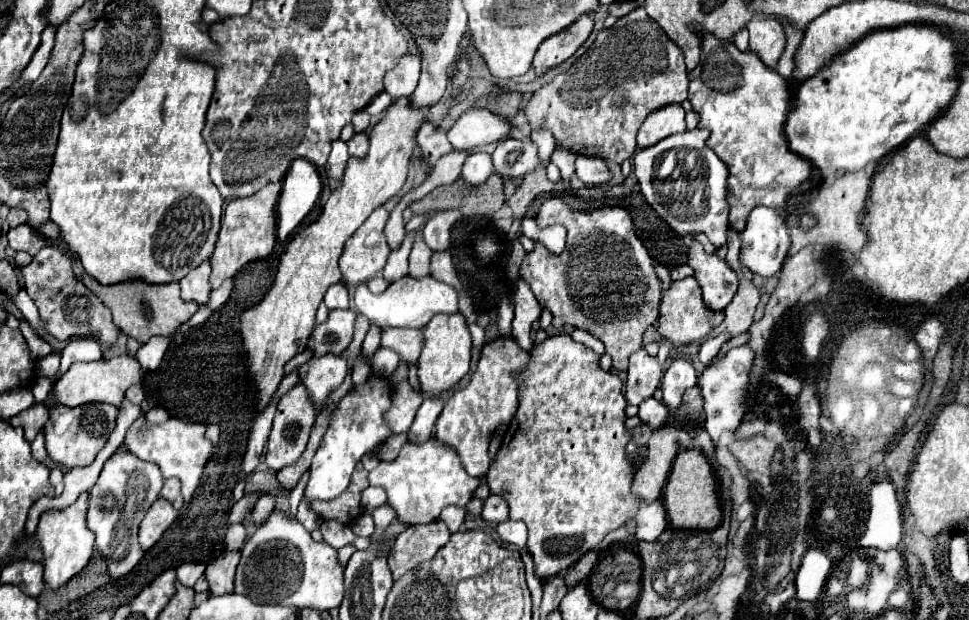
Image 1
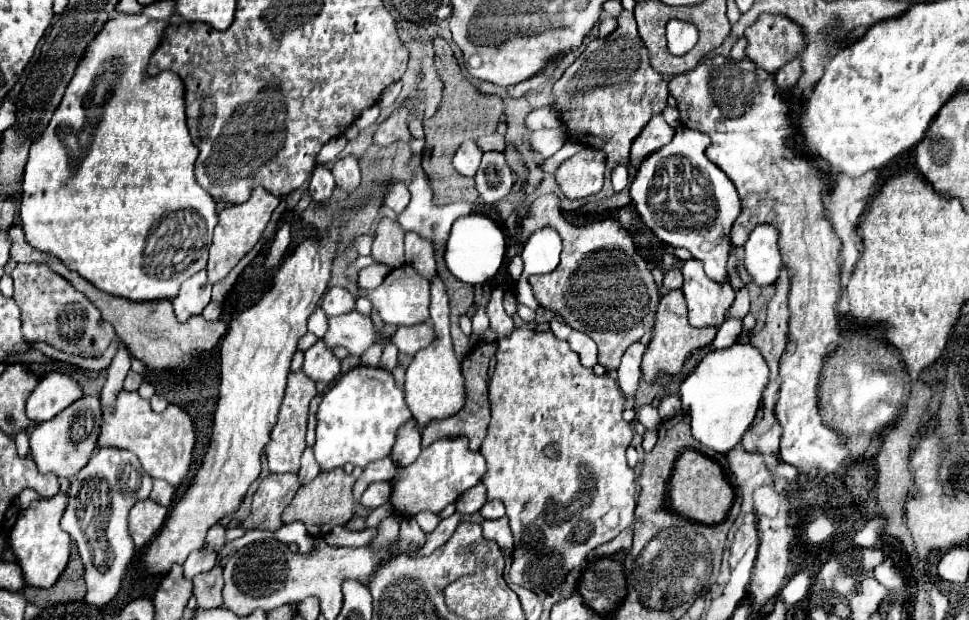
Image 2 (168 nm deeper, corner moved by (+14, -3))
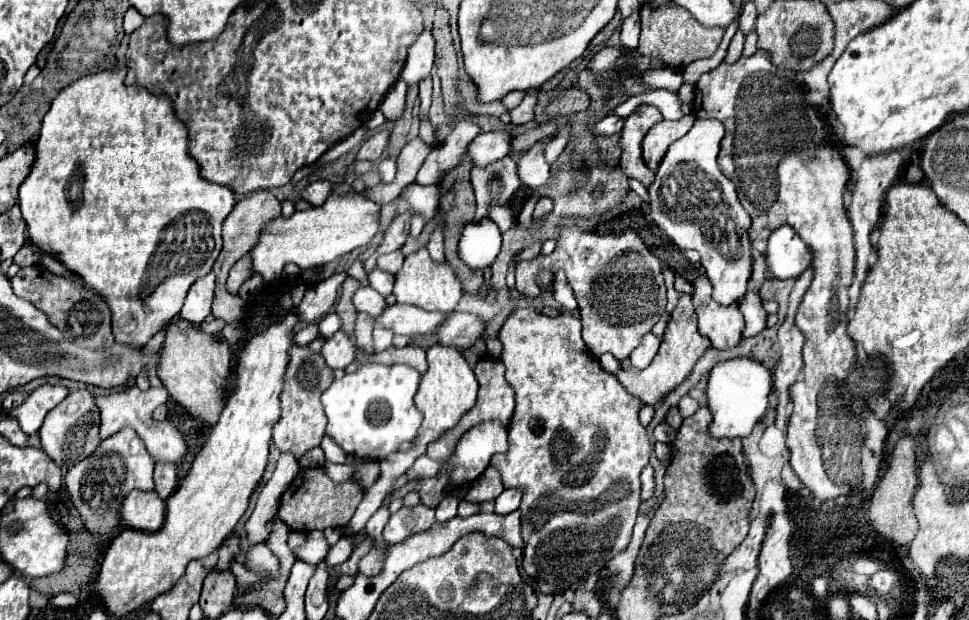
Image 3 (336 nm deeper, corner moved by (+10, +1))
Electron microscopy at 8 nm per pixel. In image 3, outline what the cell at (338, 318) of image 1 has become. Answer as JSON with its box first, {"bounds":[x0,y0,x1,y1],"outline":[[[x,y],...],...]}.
{"bounds":[373,304,445,336],"outline":[[[393,304],[383,310],[377,318],[373,318],[375,326],[383,326],[393,334],[415,336],[415,334],[433,334],[437,326],[445,320],[441,312],[425,312],[417,306],[407,304]]]}

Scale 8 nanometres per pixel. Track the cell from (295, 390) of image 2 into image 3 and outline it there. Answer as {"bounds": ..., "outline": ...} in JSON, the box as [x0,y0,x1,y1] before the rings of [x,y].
{"bounds":[273,346,333,458],"outline":[[[293,346],[289,356],[291,360],[281,392],[281,418],[273,426],[273,442],[281,452],[291,452],[295,458],[301,458],[307,450],[319,446],[325,436],[325,414],[319,398],[331,386],[333,370],[325,364],[321,354],[315,354],[303,346]]]}

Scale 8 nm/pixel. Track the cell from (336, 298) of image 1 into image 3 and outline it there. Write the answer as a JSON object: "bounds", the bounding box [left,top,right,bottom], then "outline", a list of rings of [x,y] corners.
{"bounds":[351,286,387,316],"outline":[[[365,286],[365,288],[359,288],[353,298],[351,298],[353,306],[357,312],[367,312],[369,316],[377,316],[381,314],[381,310],[387,306],[385,304],[385,298],[381,294],[377,294],[373,288]]]}

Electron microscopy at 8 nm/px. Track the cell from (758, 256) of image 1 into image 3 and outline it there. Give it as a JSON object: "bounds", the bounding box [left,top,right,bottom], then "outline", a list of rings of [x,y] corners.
{"bounds":[765,226,811,278],"outline":[[[781,226],[769,236],[765,262],[775,278],[797,278],[811,264],[811,250],[791,226]]]}

